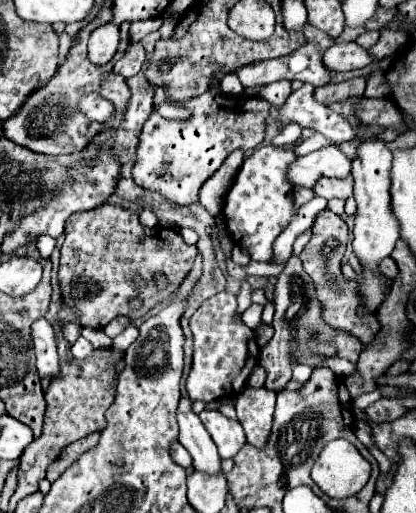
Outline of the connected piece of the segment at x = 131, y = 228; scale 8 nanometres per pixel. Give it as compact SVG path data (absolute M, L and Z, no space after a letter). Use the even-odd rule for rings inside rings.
M106 203L94 211L80 211L66 219L66 241L62 245L60 257L60 289L62 289L62 309L60 323L70 323L78 317L80 327L104 329L114 317L128 317L130 321L148 313L156 303L168 301L188 271L192 269L196 247L186 245L176 229L164 227L144 227L138 221L138 213L124 209L120 205ZM142 275L146 287L142 289L142 307L132 309L130 299L136 291L126 283L128 277ZM164 275L168 285L156 289L154 277Z

